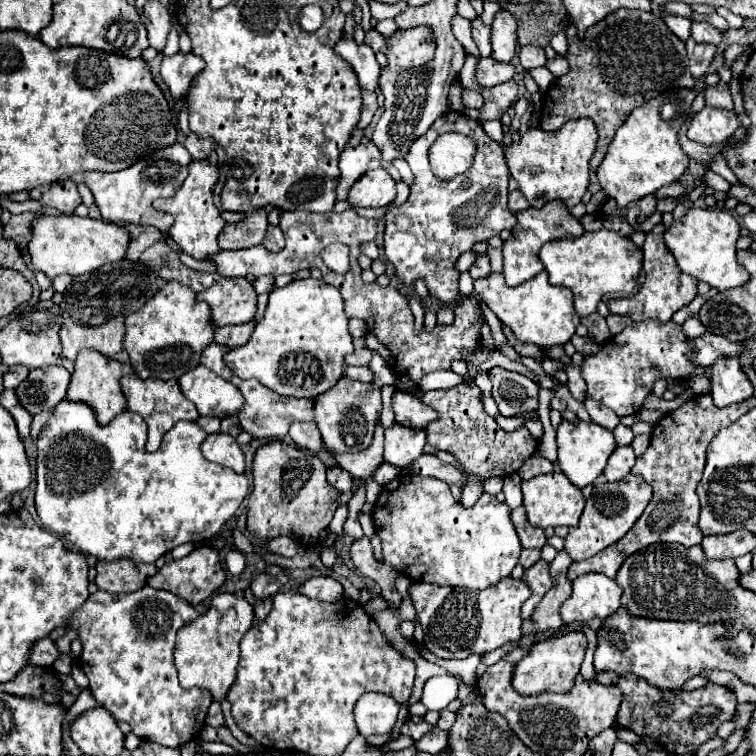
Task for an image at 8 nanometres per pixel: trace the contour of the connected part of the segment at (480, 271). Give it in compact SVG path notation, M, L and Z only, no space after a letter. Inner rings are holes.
M484 252L484 254L480 254L478 258L476 258L476 262L470 266L470 276L476 280L476 278L480 278L480 276L486 276L486 274L490 274L490 258L488 258L488 254Z

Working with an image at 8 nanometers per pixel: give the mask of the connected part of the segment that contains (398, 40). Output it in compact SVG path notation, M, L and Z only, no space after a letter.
M420 26L410 30L398 30L390 40L382 38L376 30L366 34L366 44L372 50L382 50L388 56L388 66L380 74L380 86L385 96L384 107L394 105L394 84L402 68L420 68L432 60L436 42L432 40L432 28Z

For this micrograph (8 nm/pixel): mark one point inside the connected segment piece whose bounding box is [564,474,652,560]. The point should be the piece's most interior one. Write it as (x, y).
(612, 509)

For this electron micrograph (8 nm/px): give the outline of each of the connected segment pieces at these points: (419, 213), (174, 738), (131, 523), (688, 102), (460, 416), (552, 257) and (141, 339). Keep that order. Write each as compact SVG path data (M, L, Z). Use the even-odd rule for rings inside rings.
M448 112L440 116L432 128L410 146L406 156L408 166L412 168L416 180L410 186L410 198L404 206L394 208L386 218L386 258L394 264L398 278L404 288L414 286L418 278L426 280L426 286L432 296L438 298L440 304L454 304L458 298L458 276L454 274L454 262L460 254L470 250L476 242L488 240L502 230L512 230L516 224L516 216L508 208L508 180L510 172L504 158L504 146L500 142L490 140L482 124L470 120L460 112ZM442 132L460 132L468 134L478 144L478 156L470 168L470 174L460 174L456 180L440 180L428 170L428 148ZM486 154L486 158L482 158ZM488 154L500 154L500 176L494 176L492 158ZM396 216L408 216L412 226L404 236L398 236L394 226Z
M150 586L120 596L98 590L72 616L70 628L80 632L84 646L80 668L90 680L90 692L116 720L128 722L140 740L180 748L198 738L206 726L212 694L206 688L204 692L184 690L174 666L176 632L196 618L196 608L184 598Z
M64 400L60 402L54 410L50 420L46 422L46 426L40 432L38 438L38 470L36 470L36 512L40 516L42 526L48 532L54 532L56 536L64 536L66 540L70 540L74 546L78 546L82 552L96 556L98 560L132 560L132 562L156 562L162 554L170 552L172 548L184 544L184 542L206 542L210 540L214 534L218 534L218 530L224 526L226 520L230 520L234 516L234 512L238 510L238 506L242 504L242 500L248 494L248 478L244 474L236 474L230 468L224 468L220 464L212 464L208 460L204 460L202 452L200 452L200 444L204 442L208 434L196 424L196 422L188 422L188 420L180 420L174 424L174 428L164 436L162 446L156 452L146 452L146 424L142 420L142 416L136 416L136 412L128 412L124 410L120 416L116 416L116 420L110 420L106 426L96 424L96 414L92 412L92 408L88 408L88 404L80 404L80 402L72 402L72 400Z
M686 88L656 96L644 106L636 108L636 112L632 112L618 128L608 154L598 168L598 180L606 196L614 198L620 208L626 208L630 202L654 194L658 188L678 180L686 172L690 158L678 142L678 130L686 122L694 98L694 90Z
M458 384L448 390L432 390L424 394L424 404L432 406L440 418L426 428L426 440L436 450L450 452L462 468L482 480L486 478L504 478L520 470L526 458L530 458L538 440L522 426L514 432L502 430L492 416L488 416L482 408L482 392L476 384Z
M612 230L584 232L582 236L566 236L544 244L540 260L550 274L550 284L566 286L574 292L574 308L580 318L596 312L604 294L632 294L642 270L642 250Z
M168 282L156 292L148 304L128 316L124 348L130 354L130 364L140 378L180 378L184 372L200 366L204 348L214 340L212 312L206 302L198 302L192 288L178 282Z

